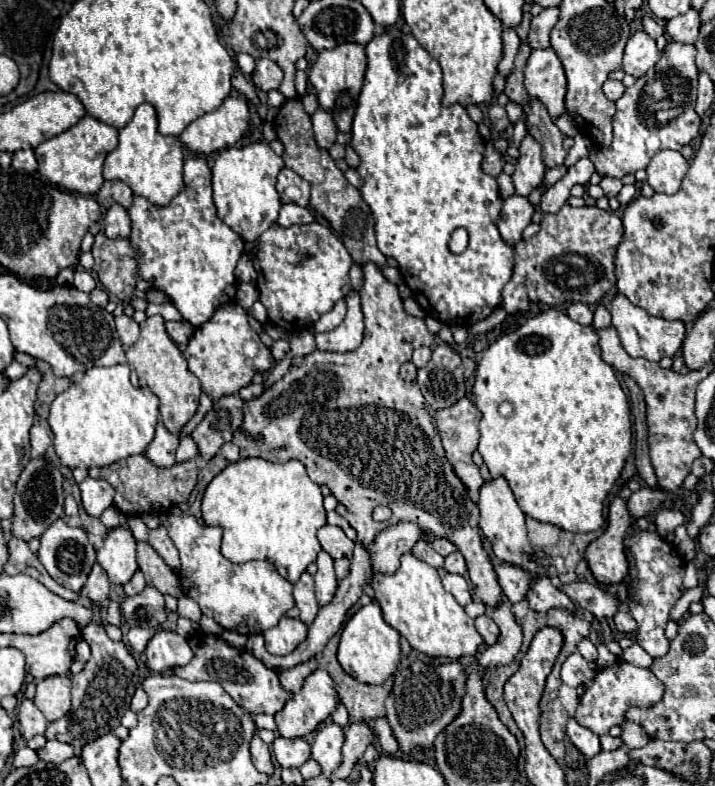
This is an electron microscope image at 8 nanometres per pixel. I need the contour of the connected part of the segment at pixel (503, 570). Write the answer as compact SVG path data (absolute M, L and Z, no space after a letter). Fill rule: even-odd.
M501 564L495 568L497 572L497 578L499 578L499 584L505 592L505 596L511 600L511 602L521 602L525 600L527 596L527 590L529 586L533 584L533 576L529 576L529 572L525 572L523 568L519 566L511 566L511 564Z

